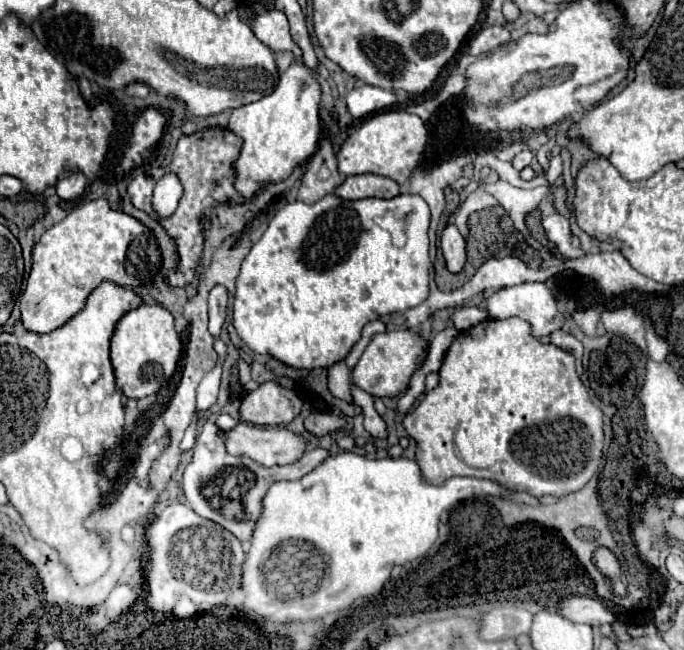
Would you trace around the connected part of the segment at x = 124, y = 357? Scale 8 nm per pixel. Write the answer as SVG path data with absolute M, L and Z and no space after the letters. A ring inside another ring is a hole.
M139 305L127 311L115 325L111 337L111 365L119 391L129 399L143 399L157 393L175 371L181 353L181 341L173 327L173 315L159 305Z

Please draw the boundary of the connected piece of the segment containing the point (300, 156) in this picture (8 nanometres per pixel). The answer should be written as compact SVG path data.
M293 47L293 53L297 57L297 63L293 63L281 75L275 91L255 103L233 109L229 117L227 129L243 139L239 159L235 159L231 165L235 173L235 189L247 201L253 199L259 189L289 179L293 169L307 161L307 157L311 157L319 145L321 87L315 81L313 71L303 65L301 51Z

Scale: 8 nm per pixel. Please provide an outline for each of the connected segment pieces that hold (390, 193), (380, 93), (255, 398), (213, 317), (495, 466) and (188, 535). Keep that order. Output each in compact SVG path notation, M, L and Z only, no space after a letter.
M351 175L347 177L337 189L335 195L341 199L365 199L365 197L381 197L381 199L391 199L399 195L399 185L381 175Z
M363 83L359 87L353 87L345 95L345 101L347 101L349 113L353 117L363 117L367 113L373 113L373 111L379 111L379 109L385 109L385 107L393 105L397 101L397 97L395 97L393 91Z
M275 381L261 383L241 403L241 421L253 425L287 425L303 409L303 399L295 389L281 387Z
M215 285L209 291L209 333L219 335L223 321L225 321L225 311L228 305L228 291L223 285Z
M487 319L461 331L445 355L439 379L439 385L403 421L409 437L417 443L417 463L427 483L465 475L495 480L535 497L563 497L583 489L595 477L605 439L603 411L589 399L589 391L575 371L575 355L535 339L527 321Z
M169 505L147 527L149 561L145 567L145 599L153 611L173 611L177 597L187 595L203 609L211 609L227 601L239 589L245 551L239 539L227 529L199 517L191 507Z

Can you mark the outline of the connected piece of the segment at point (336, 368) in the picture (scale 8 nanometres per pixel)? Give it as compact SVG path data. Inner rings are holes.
M339 361L339 363L331 365L329 367L329 381L327 381L329 391L339 399L353 401L351 393L349 393L349 385L351 385L351 379L349 379L349 369L347 369L345 361Z

